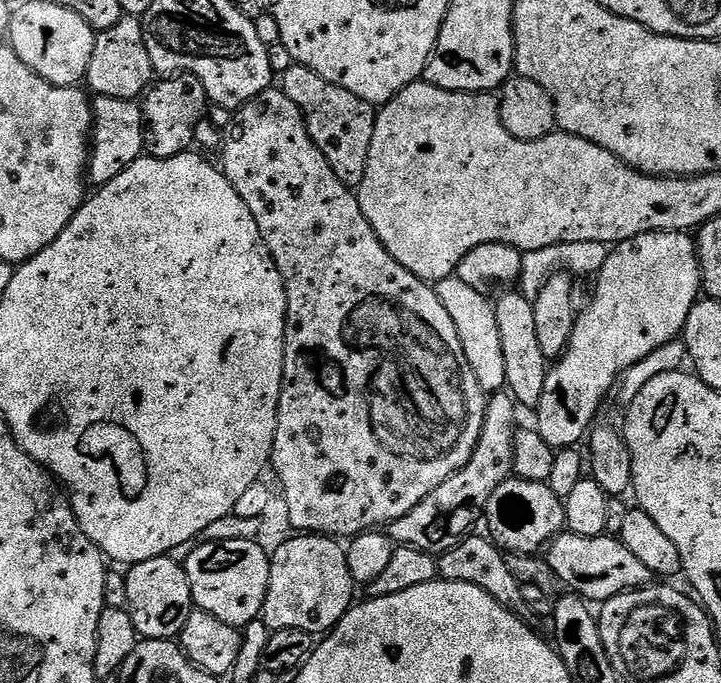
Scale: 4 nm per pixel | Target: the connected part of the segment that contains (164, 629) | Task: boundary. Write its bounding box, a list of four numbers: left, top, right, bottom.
[126,555,194,640]

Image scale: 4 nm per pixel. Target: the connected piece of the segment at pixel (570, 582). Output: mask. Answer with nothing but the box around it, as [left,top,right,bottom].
[546,530,654,602]

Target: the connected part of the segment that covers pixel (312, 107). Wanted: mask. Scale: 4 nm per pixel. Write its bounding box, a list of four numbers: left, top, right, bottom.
[279,63,377,189]

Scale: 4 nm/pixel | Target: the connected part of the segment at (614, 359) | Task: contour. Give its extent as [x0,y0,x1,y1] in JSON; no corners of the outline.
[534,232,702,450]

